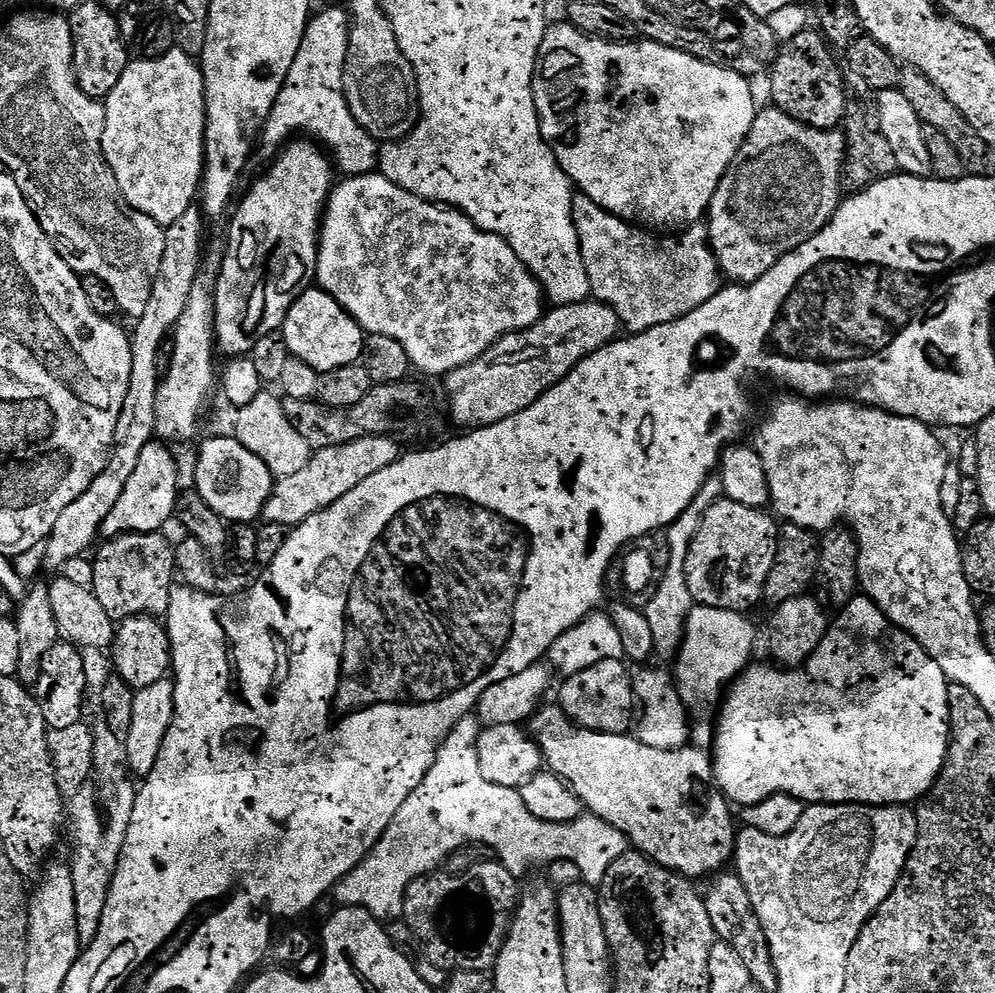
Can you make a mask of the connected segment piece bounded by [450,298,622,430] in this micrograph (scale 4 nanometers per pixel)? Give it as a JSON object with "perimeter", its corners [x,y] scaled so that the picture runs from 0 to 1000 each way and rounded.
{"perimeter":[[[598,300],[583,306],[560,309],[534,332],[517,334],[506,345],[496,346],[482,362],[453,376],[454,419],[467,432],[499,427],[510,419],[529,413],[548,393],[559,387],[584,359],[592,359],[624,337],[621,316]]]}

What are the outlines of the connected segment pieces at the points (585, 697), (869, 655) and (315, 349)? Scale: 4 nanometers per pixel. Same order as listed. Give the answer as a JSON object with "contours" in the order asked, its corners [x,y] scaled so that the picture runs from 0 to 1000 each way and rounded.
{"contours":[[[[609,663],[581,679],[570,682],[563,693],[562,712],[572,721],[581,723],[588,733],[630,738],[636,732],[637,714],[641,709],[635,677],[630,671],[632,672],[626,664]]],[[[864,598],[843,613],[844,621],[835,625],[831,638],[822,655],[807,670],[806,675],[789,675],[784,671],[753,668],[752,672],[736,686],[726,705],[722,724],[718,729],[718,752],[714,757],[716,781],[719,793],[728,799],[737,811],[755,812],[771,802],[791,798],[794,802],[816,810],[855,810],[857,812],[913,812],[924,807],[944,783],[949,765],[953,762],[955,726],[953,724],[954,685],[947,679],[947,671],[935,663],[935,659],[918,640],[904,634],[897,635],[896,661],[888,650],[888,639],[894,633],[894,625],[876,604]]],[[[315,288],[297,301],[295,308],[291,308],[285,321],[283,340],[296,362],[308,365],[308,369],[323,376],[359,366],[366,356],[368,335],[331,294]]]]}

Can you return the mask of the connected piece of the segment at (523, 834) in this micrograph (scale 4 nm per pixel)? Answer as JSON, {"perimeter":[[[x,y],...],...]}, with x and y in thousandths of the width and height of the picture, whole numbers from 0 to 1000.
{"perimeter":[[[471,719],[456,731],[456,735],[446,744],[446,750],[438,757],[436,771],[428,779],[426,787],[404,808],[404,816],[396,820],[396,828],[388,832],[388,840],[384,840],[382,847],[374,854],[374,859],[366,865],[356,876],[349,878],[336,895],[338,910],[347,914],[367,914],[373,922],[383,928],[395,927],[405,923],[406,905],[412,888],[421,882],[429,882],[441,875],[442,870],[453,858],[466,854],[469,850],[491,850],[501,863],[502,869],[509,872],[521,884],[526,878],[534,876],[538,870],[552,872],[559,866],[572,865],[581,870],[586,882],[586,889],[601,892],[609,884],[609,876],[625,860],[632,857],[630,844],[620,834],[613,832],[608,826],[594,820],[584,821],[581,826],[574,826],[572,830],[554,830],[545,828],[533,820],[525,808],[522,797],[509,792],[496,792],[496,788],[488,788],[484,783],[484,775],[480,771],[480,755],[478,748],[484,736],[484,729],[477,720]]]}

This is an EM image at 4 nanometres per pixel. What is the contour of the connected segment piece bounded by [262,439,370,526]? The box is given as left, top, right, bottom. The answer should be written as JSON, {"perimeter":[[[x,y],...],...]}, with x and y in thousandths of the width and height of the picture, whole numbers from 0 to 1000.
{"perimeter":[[[369,442],[353,443],[347,447],[334,448],[322,454],[315,454],[308,469],[299,477],[278,482],[273,501],[267,506],[263,520],[270,528],[287,528],[296,530],[331,512],[340,502],[352,497],[356,489],[368,485],[372,474],[370,468]]]}

